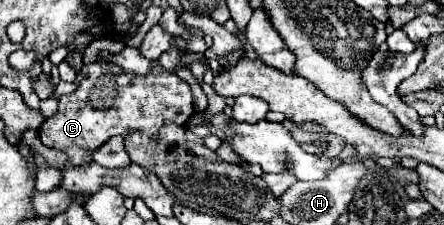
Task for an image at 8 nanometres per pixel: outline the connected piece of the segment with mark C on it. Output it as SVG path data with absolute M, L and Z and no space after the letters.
M154 61L154 69L150 69L148 75L112 75L108 63L92 63L82 67L76 81L80 87L74 93L60 97L58 113L46 119L38 129L42 143L50 149L64 151L72 165L90 165L92 153L114 135L132 131L154 135L162 127L162 121L172 119L176 125L184 125L186 119L194 115L190 85L178 75L162 69L158 61Z

